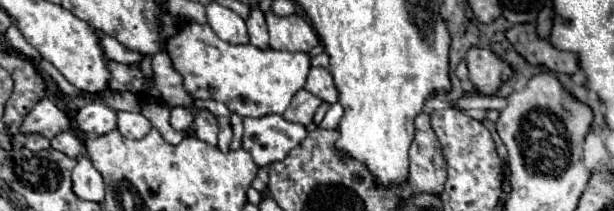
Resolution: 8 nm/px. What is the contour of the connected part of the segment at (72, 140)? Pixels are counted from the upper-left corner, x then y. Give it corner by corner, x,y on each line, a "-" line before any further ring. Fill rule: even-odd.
64,131
64,133
60,133
60,135
56,135
52,139
52,149
62,151
62,153
66,153
70,157
76,157
82,151
82,141
74,133

